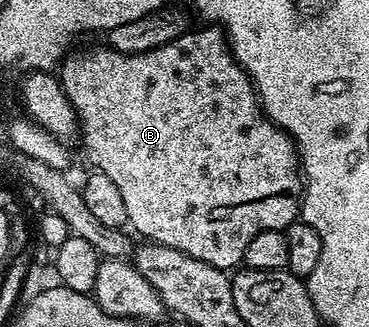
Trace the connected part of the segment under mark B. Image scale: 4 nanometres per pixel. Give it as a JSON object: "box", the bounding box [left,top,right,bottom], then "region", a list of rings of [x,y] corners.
{"box":[58,24,304,272],"region":[[[208,24],[203,27],[205,30],[196,30],[196,28],[189,29],[188,33],[175,38],[173,42],[162,44],[153,50],[147,50],[141,54],[123,54],[117,50],[109,48],[107,45],[101,44],[97,50],[84,50],[81,54],[72,54],[60,66],[58,77],[60,80],[60,87],[66,92],[66,96],[70,100],[70,104],[76,113],[76,121],[78,123],[79,137],[84,137],[84,154],[88,157],[88,162],[99,173],[110,176],[110,180],[114,180],[114,184],[118,184],[118,189],[122,192],[122,200],[126,204],[126,216],[128,217],[128,226],[131,229],[136,229],[141,234],[141,239],[148,242],[157,242],[166,248],[174,248],[178,252],[182,252],[186,256],[194,256],[194,260],[202,260],[206,264],[214,264],[214,268],[228,272],[233,268],[239,267],[244,260],[244,253],[246,252],[246,244],[250,244],[250,240],[254,240],[254,236],[258,236],[258,232],[266,232],[267,230],[282,230],[288,229],[291,222],[297,221],[300,218],[300,203],[304,193],[304,183],[302,181],[302,167],[300,164],[300,155],[296,153],[296,144],[286,131],[275,126],[274,123],[268,119],[268,115],[264,113],[264,108],[260,104],[260,99],[256,97],[256,87],[252,84],[252,79],[249,78],[248,73],[240,67],[236,62],[235,56],[232,54],[232,48],[228,45],[227,37],[223,29],[217,28],[215,25]]]}

